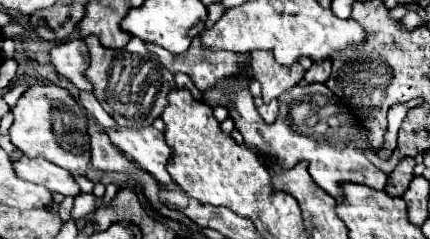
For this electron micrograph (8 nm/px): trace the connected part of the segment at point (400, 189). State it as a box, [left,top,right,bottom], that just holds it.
[386,157,414,197]

